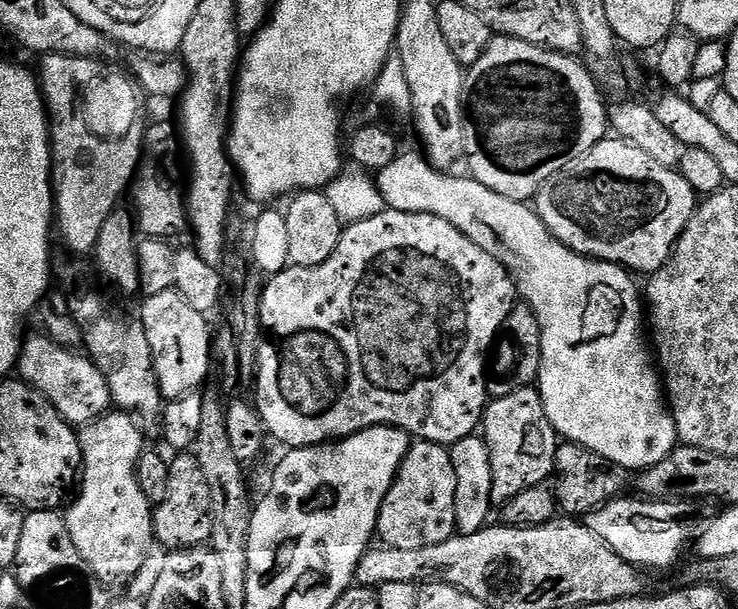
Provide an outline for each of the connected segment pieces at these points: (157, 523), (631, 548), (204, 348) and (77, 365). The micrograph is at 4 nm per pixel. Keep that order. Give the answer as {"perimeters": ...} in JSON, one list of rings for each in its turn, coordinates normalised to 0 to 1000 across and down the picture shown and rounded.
{"perimeters":[[[[255,739],[232,750],[230,798],[225,801],[225,818],[210,829],[206,842],[206,870],[213,888],[224,893],[224,901],[268,900],[287,885],[287,826],[285,824],[285,791],[268,760],[268,752]]],[[[836,818],[825,821],[814,834],[809,834],[795,847],[794,859],[810,883],[816,883],[843,916],[850,926],[858,926],[860,933],[879,936],[885,933],[889,939],[905,939],[916,924],[920,928],[928,918],[927,898],[934,898],[935,888],[940,880],[940,867],[932,862],[932,852],[938,847],[939,829],[932,824],[917,824],[913,821],[879,821],[866,818],[867,821],[851,821],[852,818]]],[[[237,476],[209,483],[194,496],[187,522],[203,560],[203,581],[209,581],[217,645],[229,658],[267,642],[282,617],[282,603],[290,598],[290,545],[276,527],[280,525],[278,514],[263,509],[263,502]]],[[[50,548],[27,567],[24,617],[34,631],[42,631],[69,660],[73,673],[99,700],[112,700],[131,690],[153,668],[149,634],[118,583],[96,571],[85,571],[61,548]]]]}

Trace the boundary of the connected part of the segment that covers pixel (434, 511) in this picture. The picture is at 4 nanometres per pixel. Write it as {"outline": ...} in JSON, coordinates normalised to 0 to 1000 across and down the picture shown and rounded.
{"outline":[[[565,721],[537,775],[534,791],[515,833],[509,859],[514,892],[534,903],[572,903],[572,897],[593,897],[593,890],[604,890],[611,880],[619,878],[615,837],[618,810],[619,787],[608,737],[600,729]]]}

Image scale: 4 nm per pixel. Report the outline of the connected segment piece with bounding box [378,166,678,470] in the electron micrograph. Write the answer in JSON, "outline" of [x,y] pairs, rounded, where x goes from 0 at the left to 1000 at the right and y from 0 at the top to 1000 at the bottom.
{"outline":[[[533,273],[520,276],[512,286],[512,307],[520,322],[522,337],[533,348],[560,348],[561,351],[588,351],[604,365],[610,365],[631,391],[641,394],[659,417],[664,417],[678,435],[694,452],[695,461],[702,475],[709,494],[720,506],[721,514],[729,522],[732,537],[732,601],[729,606],[729,642],[734,654],[734,667],[740,673],[740,686],[751,700],[755,718],[766,724],[787,729],[805,745],[816,745],[816,752],[827,752],[827,759],[840,762],[852,772],[871,772],[897,759],[917,734],[919,718],[916,713],[916,696],[911,690],[911,678],[905,668],[902,645],[897,629],[896,612],[886,596],[885,580],[881,576],[879,560],[875,557],[875,519],[870,511],[870,486],[862,481],[862,466],[858,448],[850,440],[841,440],[837,433],[828,433],[820,427],[805,427],[795,420],[785,420],[778,411],[772,411],[760,394],[752,394],[743,381],[741,371],[732,361],[732,353],[726,350],[711,330],[680,325],[680,319],[669,319],[653,299],[640,294],[638,287],[607,289],[606,281],[592,279],[584,273],[575,276],[542,276]]]}

